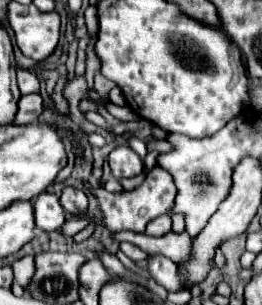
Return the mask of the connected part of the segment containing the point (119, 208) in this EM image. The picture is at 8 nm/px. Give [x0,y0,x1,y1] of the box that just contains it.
[92,167,176,233]

